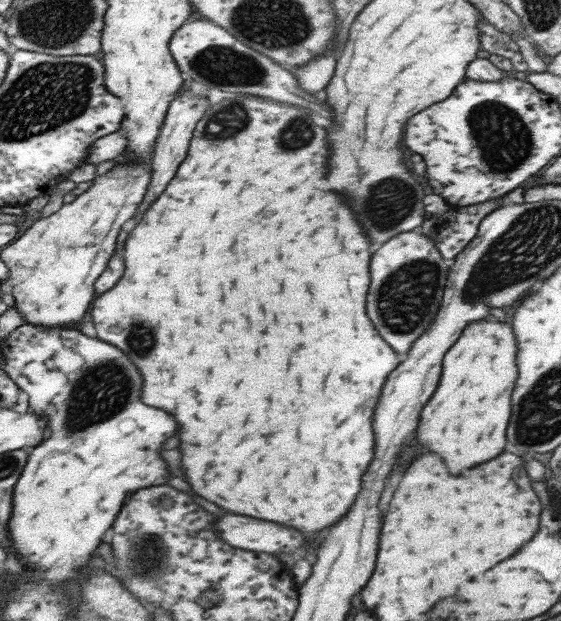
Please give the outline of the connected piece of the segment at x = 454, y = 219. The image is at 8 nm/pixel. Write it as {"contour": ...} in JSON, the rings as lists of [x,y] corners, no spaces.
{"contour":[[[494,198],[486,202],[478,202],[474,206],[460,206],[448,208],[440,216],[426,218],[418,232],[432,238],[436,250],[444,260],[454,260],[462,248],[474,238],[478,230],[478,222],[490,214],[492,210],[500,208],[504,198]]]}

